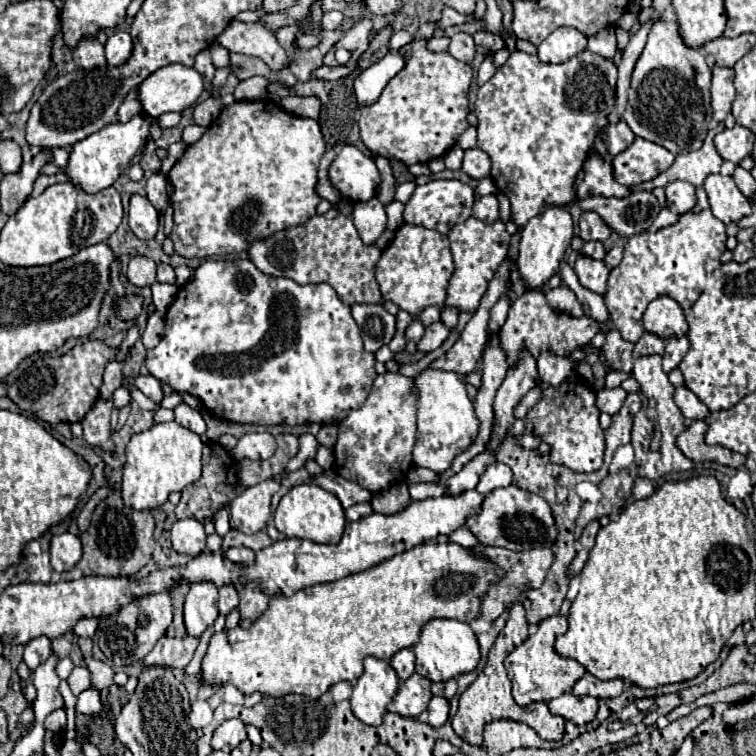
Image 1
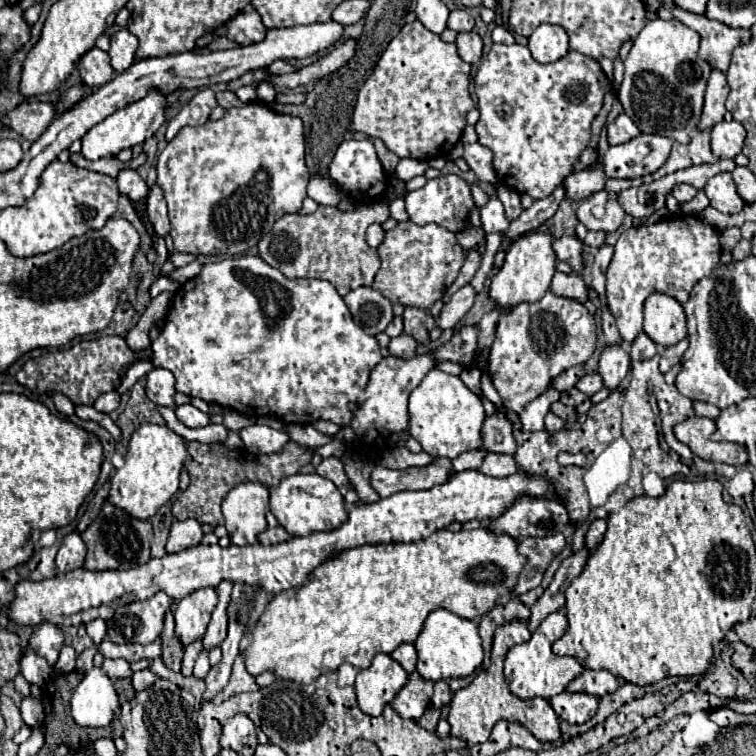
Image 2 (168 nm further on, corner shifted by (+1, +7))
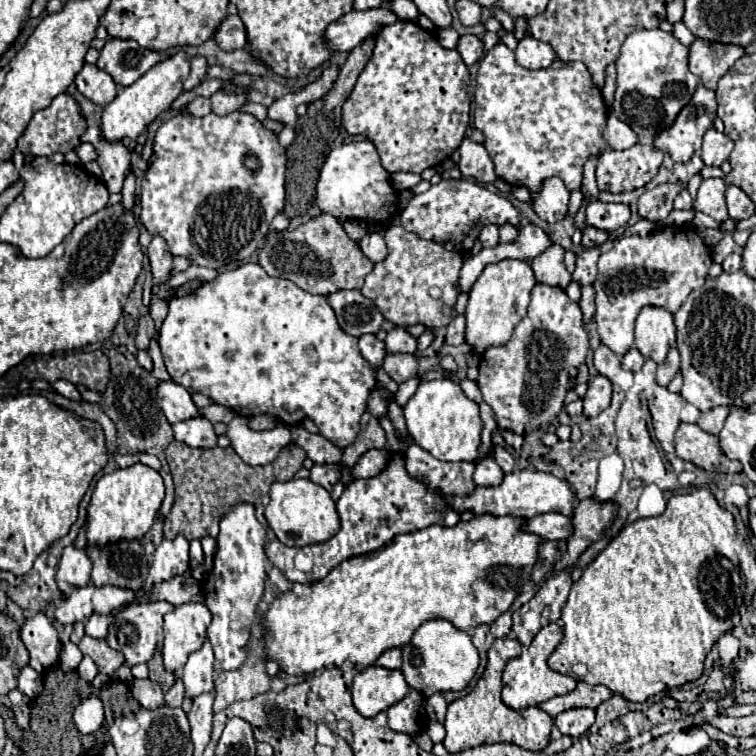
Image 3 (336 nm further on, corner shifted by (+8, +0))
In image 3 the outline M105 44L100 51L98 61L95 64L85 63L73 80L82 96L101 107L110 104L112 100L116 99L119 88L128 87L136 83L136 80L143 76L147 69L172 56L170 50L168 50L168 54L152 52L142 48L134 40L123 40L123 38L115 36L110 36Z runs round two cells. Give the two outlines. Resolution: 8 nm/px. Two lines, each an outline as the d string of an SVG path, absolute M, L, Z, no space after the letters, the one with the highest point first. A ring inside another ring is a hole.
M110 36L101 49L96 67L106 72L118 88L128 87L143 76L147 69L169 59L172 52L160 54L139 46L134 40Z
M85 63L73 82L82 96L101 107L115 100L119 90L114 79L96 64Z

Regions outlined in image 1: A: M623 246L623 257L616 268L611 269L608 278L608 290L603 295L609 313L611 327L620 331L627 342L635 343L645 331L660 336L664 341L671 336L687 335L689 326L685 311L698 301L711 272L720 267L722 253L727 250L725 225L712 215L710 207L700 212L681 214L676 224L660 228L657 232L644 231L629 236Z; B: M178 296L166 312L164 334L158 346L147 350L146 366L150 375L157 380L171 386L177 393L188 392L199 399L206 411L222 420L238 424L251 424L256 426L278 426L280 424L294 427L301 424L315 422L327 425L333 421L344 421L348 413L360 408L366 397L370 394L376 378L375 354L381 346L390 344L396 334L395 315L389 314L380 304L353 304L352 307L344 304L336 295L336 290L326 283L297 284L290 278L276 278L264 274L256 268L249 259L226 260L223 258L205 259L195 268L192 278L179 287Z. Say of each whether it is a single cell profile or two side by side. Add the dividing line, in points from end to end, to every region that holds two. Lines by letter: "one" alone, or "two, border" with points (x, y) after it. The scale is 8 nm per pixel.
A: two, border (684, 311), (667, 294), (655, 297), (642, 314), (642, 325), (645, 330)
B: two, border (351, 307), (351, 316), (360, 331), (362, 345), (374, 355)

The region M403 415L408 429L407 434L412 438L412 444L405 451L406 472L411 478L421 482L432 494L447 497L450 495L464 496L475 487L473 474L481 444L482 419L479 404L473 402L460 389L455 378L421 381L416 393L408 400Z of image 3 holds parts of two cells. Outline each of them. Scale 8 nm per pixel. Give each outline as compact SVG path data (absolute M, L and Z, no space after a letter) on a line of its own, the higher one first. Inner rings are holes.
M455 378L421 381L416 393L408 400L403 415L407 434L426 452L441 462L476 462L481 444L482 419L479 404L460 389Z
M413 443L407 445L404 455L408 475L420 481L432 494L464 496L475 487L473 474L476 462L441 462Z

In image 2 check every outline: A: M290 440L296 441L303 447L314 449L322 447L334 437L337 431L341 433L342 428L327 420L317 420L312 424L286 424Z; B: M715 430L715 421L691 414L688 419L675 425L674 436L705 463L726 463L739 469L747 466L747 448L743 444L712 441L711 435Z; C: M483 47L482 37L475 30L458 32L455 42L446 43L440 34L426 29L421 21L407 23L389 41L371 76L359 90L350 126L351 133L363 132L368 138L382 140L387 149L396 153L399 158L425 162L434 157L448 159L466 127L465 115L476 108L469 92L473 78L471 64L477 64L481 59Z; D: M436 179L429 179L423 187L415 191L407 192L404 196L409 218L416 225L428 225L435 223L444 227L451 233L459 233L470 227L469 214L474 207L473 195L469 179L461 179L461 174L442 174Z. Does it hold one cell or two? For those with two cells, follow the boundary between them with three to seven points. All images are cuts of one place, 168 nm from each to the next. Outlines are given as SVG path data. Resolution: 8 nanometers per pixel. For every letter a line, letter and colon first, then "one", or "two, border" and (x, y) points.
A: two, border (311, 425), (322, 432), (334, 436)
B: one
C: two, border (455, 42), (457, 53), (470, 64)
D: one

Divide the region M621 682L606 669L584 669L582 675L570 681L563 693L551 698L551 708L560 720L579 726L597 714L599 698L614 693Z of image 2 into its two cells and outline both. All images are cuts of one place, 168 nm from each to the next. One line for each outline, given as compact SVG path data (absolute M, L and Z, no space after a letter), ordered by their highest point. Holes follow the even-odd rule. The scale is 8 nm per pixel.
M584 669L583 674L576 677L567 685L571 693L587 693L597 698L614 693L620 687L621 680L606 669Z
M565 690L551 698L550 703L560 720L579 726L597 714L599 698L587 693L571 693Z

